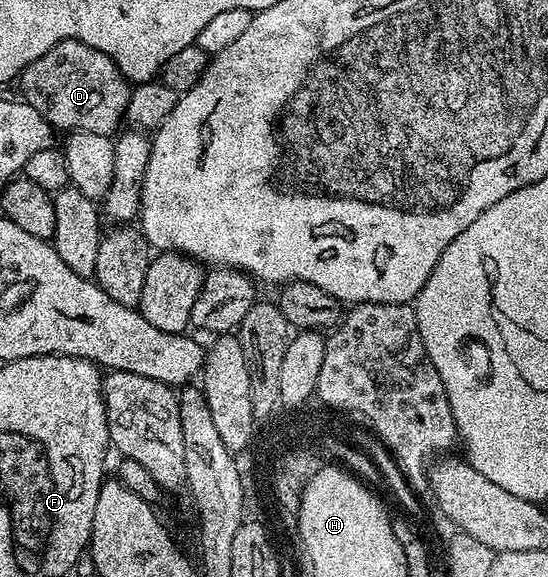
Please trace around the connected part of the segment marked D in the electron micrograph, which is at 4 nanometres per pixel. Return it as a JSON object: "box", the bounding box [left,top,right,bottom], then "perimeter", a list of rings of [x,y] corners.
{"box":[21,39,132,136],"perimeter":[[[75,39],[60,41],[44,57],[36,57],[32,65],[22,70],[21,83],[21,98],[44,116],[51,128],[59,127],[62,133],[87,131],[108,136],[123,126],[132,90],[113,59]]]}

